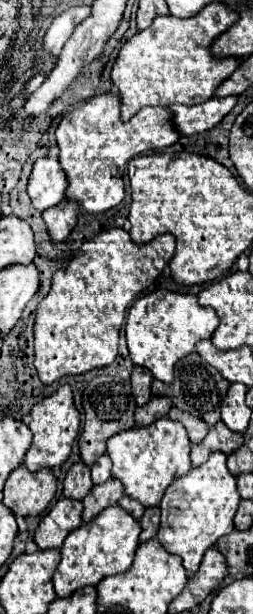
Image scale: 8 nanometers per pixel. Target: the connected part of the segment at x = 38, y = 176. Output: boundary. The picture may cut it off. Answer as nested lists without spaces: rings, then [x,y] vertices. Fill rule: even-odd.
[[[38,158],[28,180],[28,196],[32,204],[42,212],[60,204],[66,196],[68,178],[58,162],[58,158]]]

